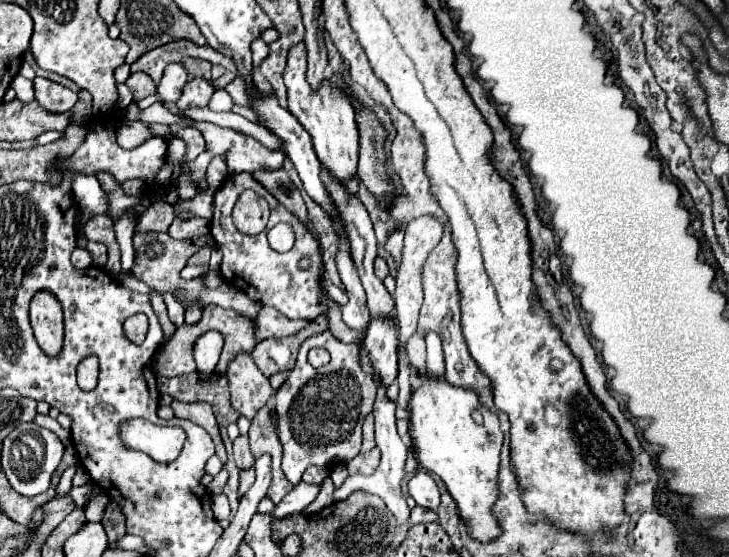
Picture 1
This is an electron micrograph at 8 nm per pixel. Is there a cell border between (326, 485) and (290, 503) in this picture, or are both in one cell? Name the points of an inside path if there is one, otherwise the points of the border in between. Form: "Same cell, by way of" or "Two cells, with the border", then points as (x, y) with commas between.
Two cells, with the border (302, 513), (302, 511), (317, 497), (317, 494), (320, 490), (320, 485)

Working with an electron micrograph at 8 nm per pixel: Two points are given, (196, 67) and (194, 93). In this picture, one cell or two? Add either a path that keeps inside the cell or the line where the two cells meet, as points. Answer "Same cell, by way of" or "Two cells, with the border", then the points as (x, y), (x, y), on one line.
Two cells, with the border (190, 79), (201, 77), (205, 80), (211, 81)

